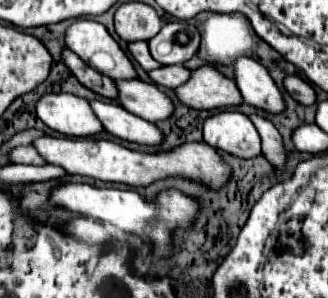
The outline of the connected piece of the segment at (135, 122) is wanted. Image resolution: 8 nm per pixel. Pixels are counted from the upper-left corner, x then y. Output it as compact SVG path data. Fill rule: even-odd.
M93 99L89 101L89 105L97 115L97 119L101 121L103 129L119 139L139 145L157 145L163 141L163 133L153 123L125 111L115 101Z

